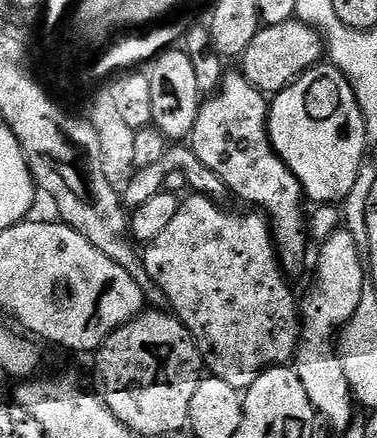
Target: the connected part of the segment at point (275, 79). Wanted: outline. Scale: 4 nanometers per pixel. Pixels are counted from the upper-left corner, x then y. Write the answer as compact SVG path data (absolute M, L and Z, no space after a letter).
M295 18L282 22L281 24L269 24L261 27L260 33L254 38L254 42L250 42L250 46L244 51L242 57L242 75L265 94L275 94L281 92L283 88L289 88L302 73L310 70L316 64L321 63L322 57L325 55L326 45L324 37L321 36L317 28L311 28L309 24L304 24L301 20Z

